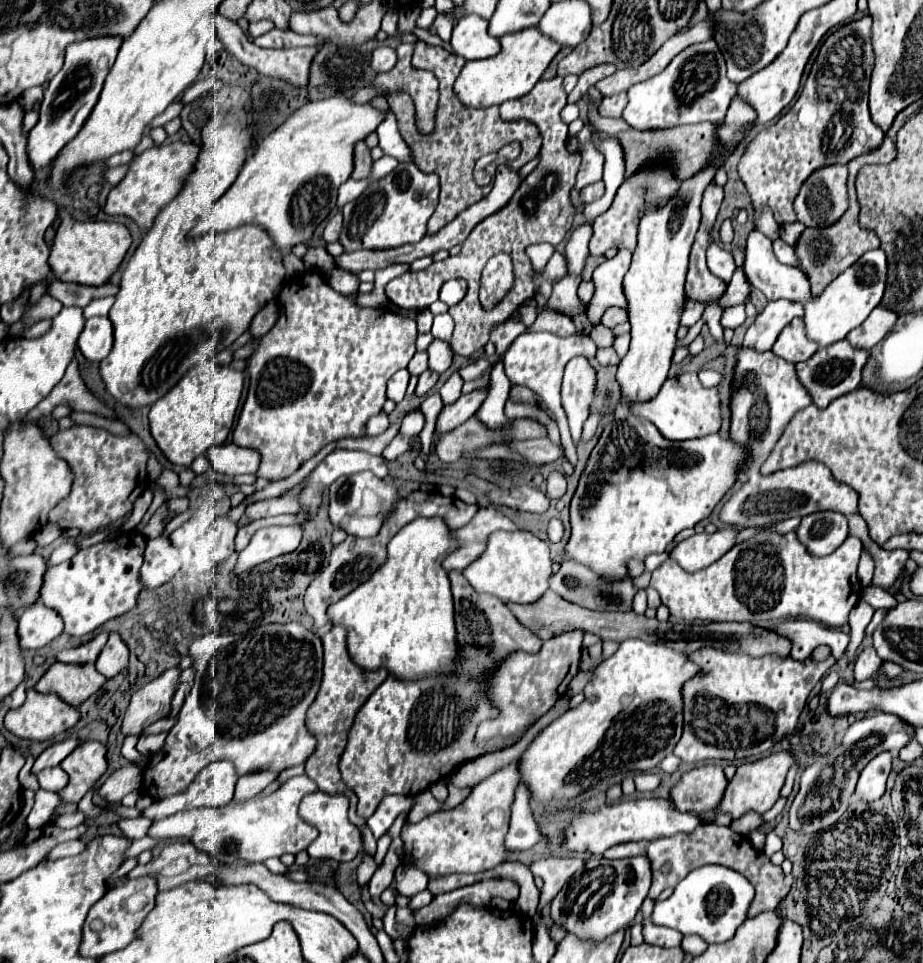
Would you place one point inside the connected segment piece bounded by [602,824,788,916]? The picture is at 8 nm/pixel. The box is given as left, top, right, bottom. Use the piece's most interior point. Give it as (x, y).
(675, 856)

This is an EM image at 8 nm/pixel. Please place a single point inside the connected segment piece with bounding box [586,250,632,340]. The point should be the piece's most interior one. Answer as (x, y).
(608, 277)

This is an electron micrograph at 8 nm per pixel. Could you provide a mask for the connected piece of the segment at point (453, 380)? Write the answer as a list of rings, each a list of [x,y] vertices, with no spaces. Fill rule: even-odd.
[[[454,372],[450,378],[448,378],[448,382],[440,388],[440,396],[442,396],[442,402],[444,402],[444,406],[448,406],[448,404],[454,404],[458,398],[460,398],[460,394],[462,394],[462,378],[460,378],[460,374],[458,372]]]

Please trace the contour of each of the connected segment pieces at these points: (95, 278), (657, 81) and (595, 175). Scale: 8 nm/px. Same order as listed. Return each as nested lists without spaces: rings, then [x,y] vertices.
[[[60,211],[60,228],[54,236],[52,252],[48,264],[54,272],[56,280],[76,282],[84,286],[102,286],[110,280],[110,276],[118,270],[120,262],[126,256],[126,250],[132,244],[130,232],[116,222],[76,222],[70,213]]]
[[[714,40],[692,44],[682,50],[660,74],[628,90],[628,106],[622,112],[624,122],[634,130],[666,130],[698,122],[722,122],[730,100],[736,96],[736,84],[726,78],[724,56]]]
[[[570,136],[568,142],[566,142],[566,148],[568,148],[568,152],[580,152],[580,156],[582,156],[580,172],[578,172],[578,178],[576,178],[576,190],[582,190],[582,188],[602,180],[604,156],[592,146],[592,142],[580,144],[574,136]]]

